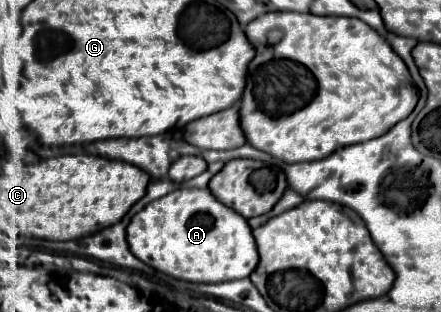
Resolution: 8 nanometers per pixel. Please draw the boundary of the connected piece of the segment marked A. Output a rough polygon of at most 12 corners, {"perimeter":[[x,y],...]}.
{"perimeter":[[209,189],[151,201],[131,253],[193,283],[259,263],[247,219]]}

